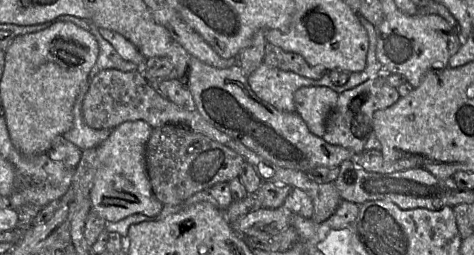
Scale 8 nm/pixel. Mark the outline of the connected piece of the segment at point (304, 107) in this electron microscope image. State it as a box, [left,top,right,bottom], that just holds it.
[294,87,339,137]

